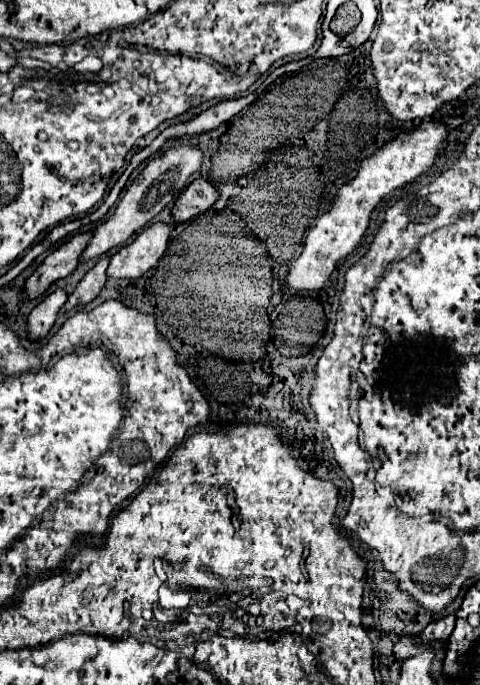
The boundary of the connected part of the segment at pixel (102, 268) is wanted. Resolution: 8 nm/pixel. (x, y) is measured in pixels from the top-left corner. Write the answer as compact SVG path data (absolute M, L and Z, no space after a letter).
M104 255L86 275L84 279L78 283L78 287L74 289L74 293L68 297L66 305L62 311L68 311L68 309L74 309L78 305L84 305L84 303L90 303L94 297L98 297L98 293L102 291L108 275L106 275L106 269L108 269L108 263L110 263L110 257Z

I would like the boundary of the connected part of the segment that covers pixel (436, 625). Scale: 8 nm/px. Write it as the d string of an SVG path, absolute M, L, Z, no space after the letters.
M450 613L446 617L440 617L432 623L428 623L428 627L420 633L424 641L430 641L430 639L448 639L452 629L454 629L454 623L456 623L456 613Z

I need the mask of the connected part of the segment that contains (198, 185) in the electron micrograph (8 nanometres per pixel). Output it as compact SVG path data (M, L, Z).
M194 179L180 195L180 199L176 199L176 205L174 205L174 219L176 221L190 221L194 219L196 215L208 211L216 201L218 201L220 193L218 189L206 181L206 179Z

